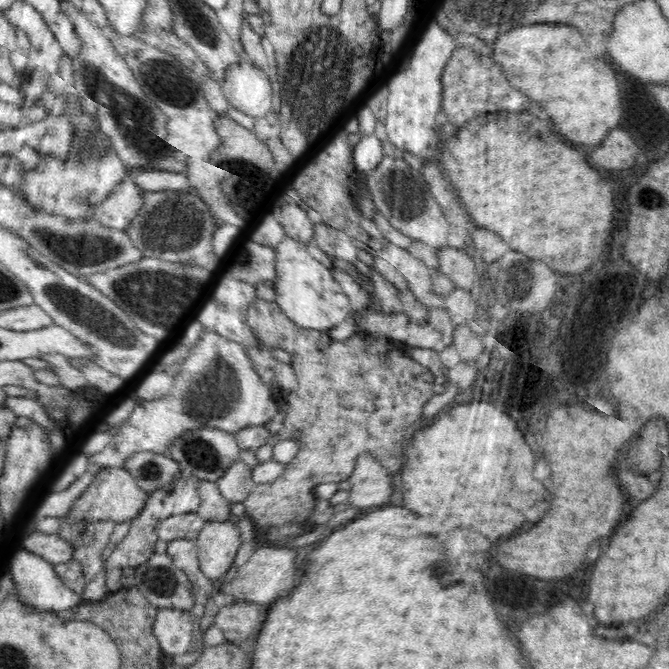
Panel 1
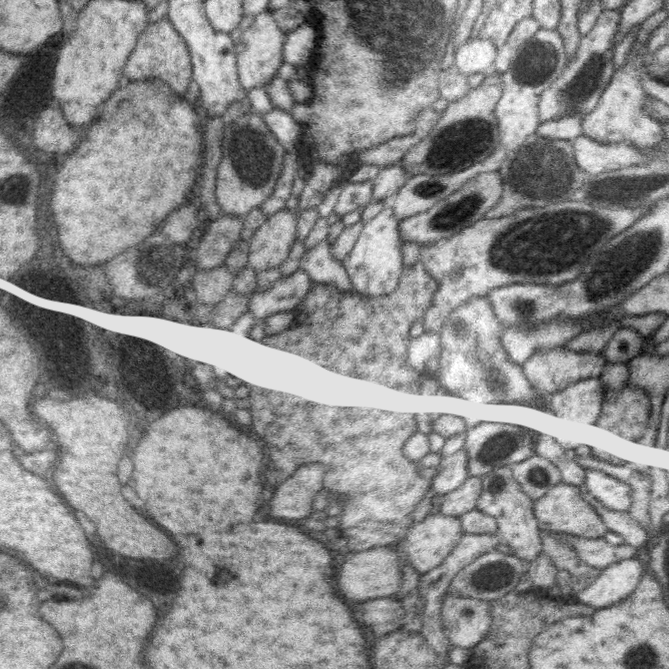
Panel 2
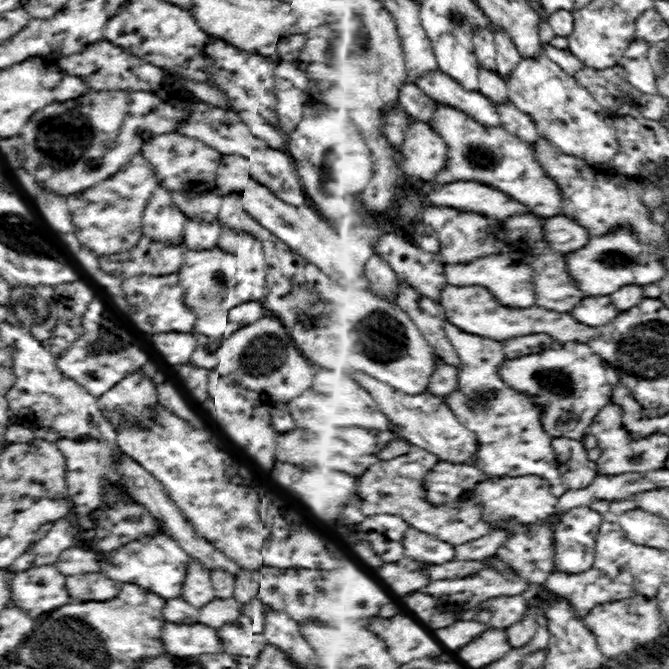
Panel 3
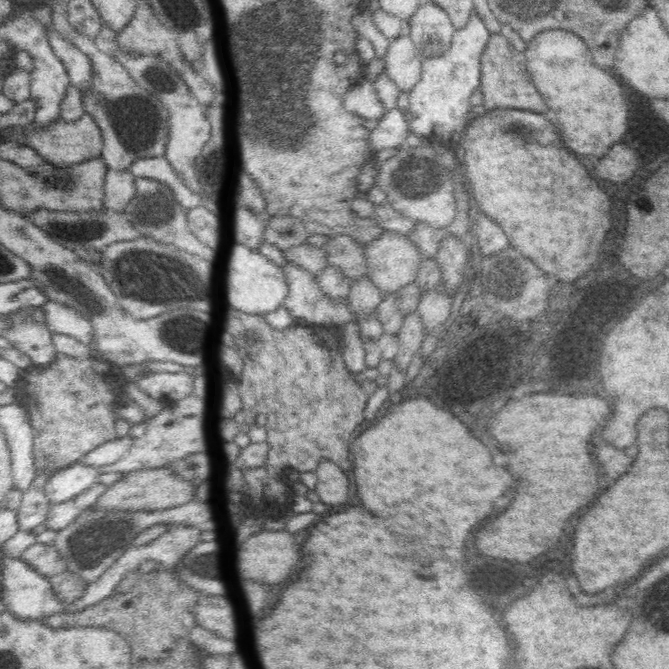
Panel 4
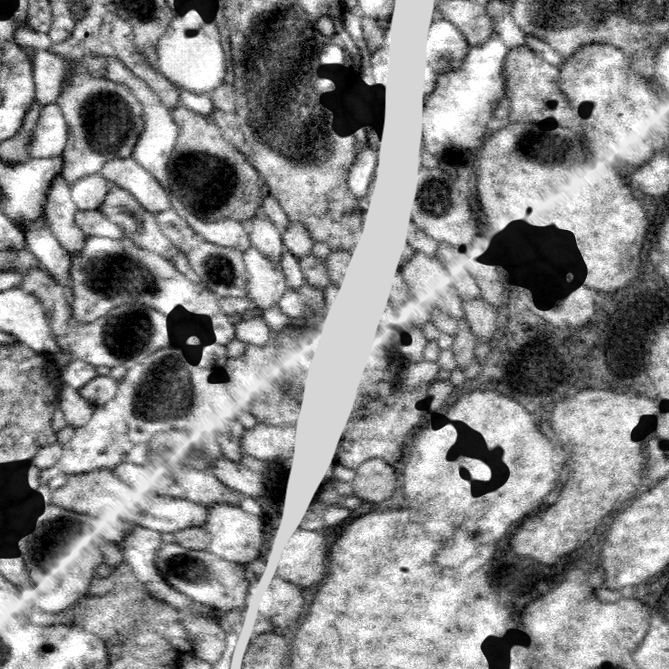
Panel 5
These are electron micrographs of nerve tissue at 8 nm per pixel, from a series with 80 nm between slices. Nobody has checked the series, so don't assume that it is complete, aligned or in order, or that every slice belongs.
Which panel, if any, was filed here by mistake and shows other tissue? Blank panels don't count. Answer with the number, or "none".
3

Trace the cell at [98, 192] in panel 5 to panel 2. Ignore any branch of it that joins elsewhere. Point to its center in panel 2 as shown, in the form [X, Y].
[595, 158]

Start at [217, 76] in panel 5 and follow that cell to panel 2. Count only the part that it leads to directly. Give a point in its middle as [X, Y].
[470, 58]

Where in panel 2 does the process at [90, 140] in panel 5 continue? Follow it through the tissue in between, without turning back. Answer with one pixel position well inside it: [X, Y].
[577, 90]

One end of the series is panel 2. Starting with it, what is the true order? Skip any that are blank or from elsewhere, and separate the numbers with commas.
2, 1, 4, 5

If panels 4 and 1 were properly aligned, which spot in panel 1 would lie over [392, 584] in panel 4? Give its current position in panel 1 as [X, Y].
[404, 588]

